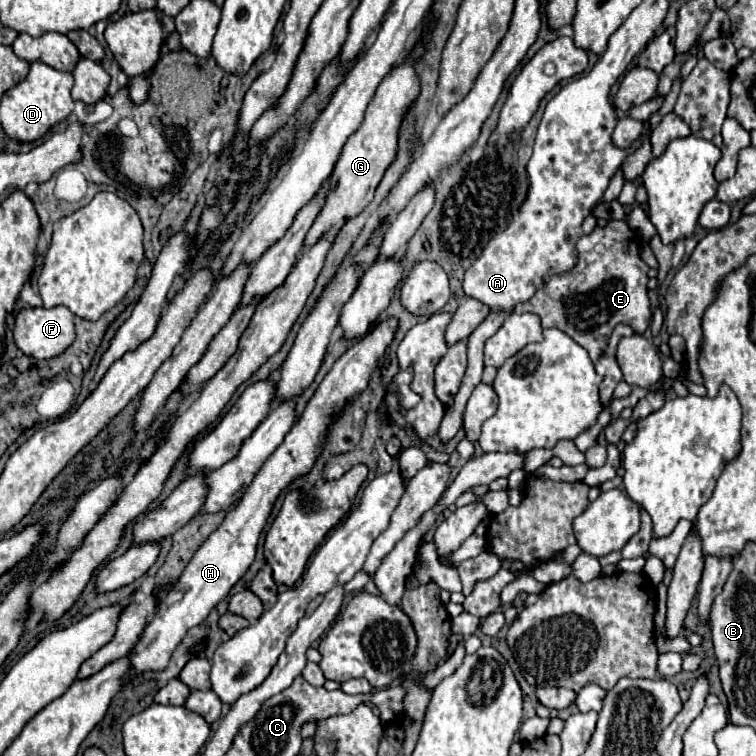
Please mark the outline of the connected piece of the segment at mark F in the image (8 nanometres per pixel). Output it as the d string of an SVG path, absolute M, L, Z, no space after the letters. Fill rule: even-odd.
M28 307L16 315L14 341L22 353L34 359L50 359L60 355L74 341L74 313L68 307Z

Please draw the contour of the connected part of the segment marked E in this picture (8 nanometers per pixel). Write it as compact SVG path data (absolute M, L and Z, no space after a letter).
M608 221L606 227L596 227L590 235L580 237L576 249L580 257L576 267L564 275L550 277L544 289L514 311L540 315L544 329L556 327L568 333L596 363L618 323L630 325L636 333L644 333L648 329L652 317L646 287L650 267L640 257L640 237L626 221Z

